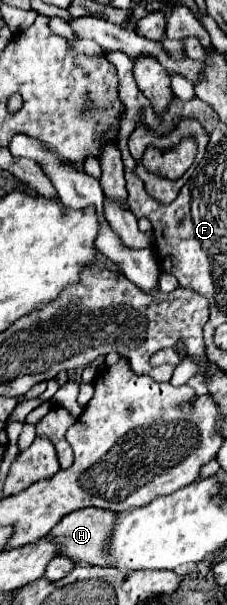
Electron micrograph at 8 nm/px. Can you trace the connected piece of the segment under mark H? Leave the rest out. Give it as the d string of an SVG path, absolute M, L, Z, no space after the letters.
M85 507L65 515L43 539L53 541L59 547L59 555L69 557L75 563L89 563L89 565L103 567L103 563L107 563L107 557L103 557L103 541L107 541L107 533L111 533L111 525L115 525L115 517L117 513Z

